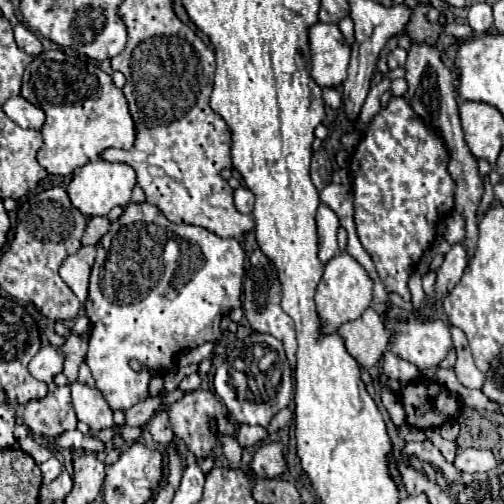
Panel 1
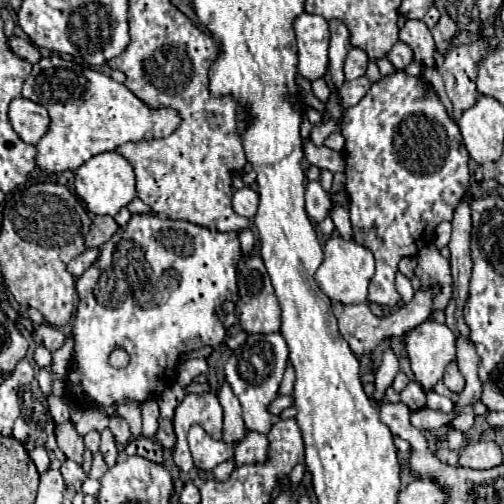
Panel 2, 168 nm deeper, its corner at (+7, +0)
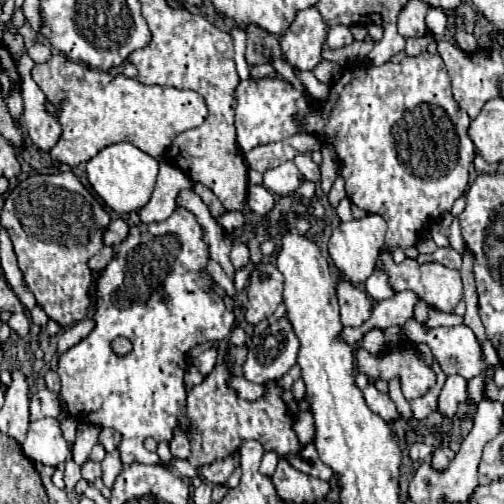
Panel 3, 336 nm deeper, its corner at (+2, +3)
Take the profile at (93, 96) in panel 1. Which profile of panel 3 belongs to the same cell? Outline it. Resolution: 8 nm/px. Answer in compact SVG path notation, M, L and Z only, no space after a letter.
M62 54L52 56L44 64L32 68L32 78L54 106L58 106L58 122L62 136L50 150L52 160L68 166L78 166L94 158L102 148L128 142L156 160L164 158L164 150L174 136L188 128L196 128L206 120L206 104L192 90L178 90L166 86L144 86L124 74L108 74L90 70Z

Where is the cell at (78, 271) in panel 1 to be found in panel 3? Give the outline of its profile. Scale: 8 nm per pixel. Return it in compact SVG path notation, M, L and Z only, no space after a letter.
M104 246L98 254L94 254L92 258L90 258L90 262L88 262L88 266L90 266L90 270L94 270L94 272L100 272L108 262L110 262L110 258L114 256L114 250L110 248L110 246Z

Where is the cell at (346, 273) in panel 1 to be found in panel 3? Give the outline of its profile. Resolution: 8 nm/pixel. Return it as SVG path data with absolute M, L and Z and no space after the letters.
M370 214L370 216L364 216L360 220L342 222L332 232L332 236L328 240L328 254L330 254L332 262L334 262L334 266L338 268L340 276L346 278L354 286L364 284L366 278L374 272L380 246L384 244L384 236L386 236L386 220L382 216L378 216L378 214Z

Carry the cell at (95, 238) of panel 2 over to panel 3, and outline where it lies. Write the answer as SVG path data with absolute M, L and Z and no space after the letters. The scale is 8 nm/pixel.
M116 218L116 220L112 220L110 226L106 228L104 244L106 244L106 246L116 246L116 244L122 242L126 236L128 236L128 224L126 224L126 220Z

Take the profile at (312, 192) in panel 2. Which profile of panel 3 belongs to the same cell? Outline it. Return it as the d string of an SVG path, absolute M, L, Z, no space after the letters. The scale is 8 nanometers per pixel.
M298 154L298 156L294 158L294 162L296 162L298 170L302 172L304 180L310 180L310 182L314 182L314 184L320 182L320 166L318 166L308 154Z

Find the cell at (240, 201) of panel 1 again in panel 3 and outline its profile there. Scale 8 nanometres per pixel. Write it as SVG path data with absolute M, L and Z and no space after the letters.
M250 184L248 186L248 206L256 214L266 214L266 212L272 210L274 198L272 198L272 194L264 186Z

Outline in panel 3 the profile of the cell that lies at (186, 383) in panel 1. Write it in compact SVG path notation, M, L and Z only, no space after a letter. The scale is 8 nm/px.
M214 348L202 352L202 354L198 356L198 360L196 360L196 366L198 366L198 370L200 370L202 376L210 374L210 372L214 370L214 364L216 364L216 350L214 350Z

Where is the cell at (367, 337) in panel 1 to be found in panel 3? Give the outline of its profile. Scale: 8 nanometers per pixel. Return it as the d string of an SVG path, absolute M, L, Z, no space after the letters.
M340 280L336 290L338 290L342 324L350 328L362 326L372 314L372 298L362 288L356 288L346 280Z

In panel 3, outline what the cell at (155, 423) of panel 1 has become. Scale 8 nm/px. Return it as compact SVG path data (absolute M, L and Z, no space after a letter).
M178 428L174 430L174 436L170 440L170 452L174 458L188 458L190 456L190 444L188 444L188 436Z

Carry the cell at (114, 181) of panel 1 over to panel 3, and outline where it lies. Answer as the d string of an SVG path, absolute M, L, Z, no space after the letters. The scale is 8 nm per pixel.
M118 142L106 146L88 162L86 176L90 186L106 202L106 206L122 216L128 212L138 212L144 204L148 204L158 176L158 160L128 142Z

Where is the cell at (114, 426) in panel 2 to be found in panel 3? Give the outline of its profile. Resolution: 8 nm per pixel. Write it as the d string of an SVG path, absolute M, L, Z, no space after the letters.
M102 428L100 430L100 438L98 442L106 448L106 452L114 452L118 448L118 442L120 442L120 434L116 430L106 430Z

